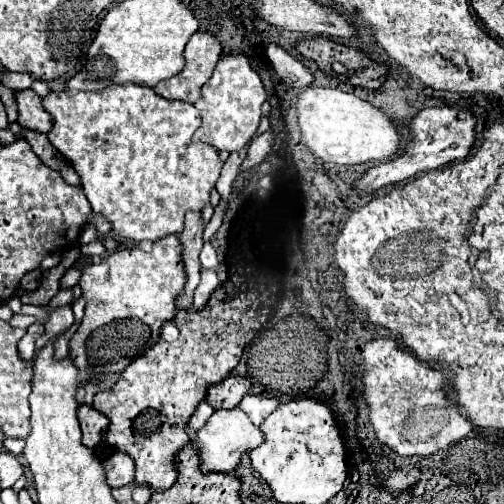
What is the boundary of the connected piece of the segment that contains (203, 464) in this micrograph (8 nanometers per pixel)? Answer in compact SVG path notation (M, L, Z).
M239 408L233 410L215 410L209 422L199 430L189 430L191 444L199 452L199 470L201 472L223 472L229 474L239 464L239 456L257 448L261 444L261 430L247 418Z

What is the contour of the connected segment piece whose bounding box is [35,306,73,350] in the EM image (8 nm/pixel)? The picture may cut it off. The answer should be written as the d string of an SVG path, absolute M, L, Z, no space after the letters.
M63 306L53 310L53 314L49 316L49 320L45 322L45 334L35 342L37 350L41 350L49 340L53 340L55 336L59 336L63 330L67 330L73 324L73 312L71 306Z

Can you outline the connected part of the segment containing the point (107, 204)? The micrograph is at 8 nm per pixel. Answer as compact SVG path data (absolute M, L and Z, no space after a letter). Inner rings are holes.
M127 82L111 84L101 92L49 92L41 104L53 118L53 126L47 132L49 142L79 174L91 208L103 214L121 238L155 242L167 234L181 234L185 212L201 212L209 204L209 194L215 188L223 162L213 146L193 142L193 132L199 128L201 118L191 102L167 100L149 86Z

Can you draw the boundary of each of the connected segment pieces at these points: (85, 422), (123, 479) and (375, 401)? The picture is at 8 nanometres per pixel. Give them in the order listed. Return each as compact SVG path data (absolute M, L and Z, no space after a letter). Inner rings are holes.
M87 404L79 406L77 418L79 418L79 424L81 424L81 432L83 432L81 442L87 448L95 448L101 442L103 430L107 428L107 418L103 414L99 414L95 408L87 406Z
M113 454L111 458L105 460L105 474L107 474L107 484L111 488L121 488L131 484L135 474L133 458L129 458L127 454Z
M395 338L371 340L364 346L362 356L363 368L359 380L363 382L363 398L369 406L367 418L371 428L375 430L379 444L391 448L401 456L431 456L433 450L441 450L449 442L457 442L471 432L473 426L459 414L455 404L451 404L445 396L445 376L421 364L417 358L413 358L411 352L401 350Z

